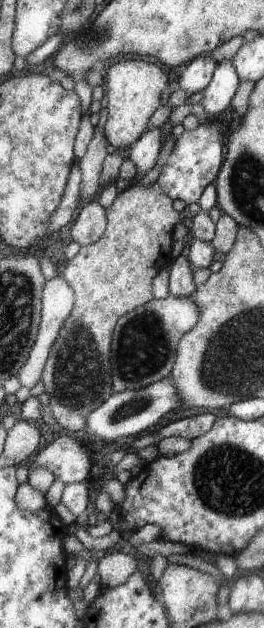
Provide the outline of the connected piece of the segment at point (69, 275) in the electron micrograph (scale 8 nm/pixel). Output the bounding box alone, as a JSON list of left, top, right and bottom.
[40,182,187,430]

